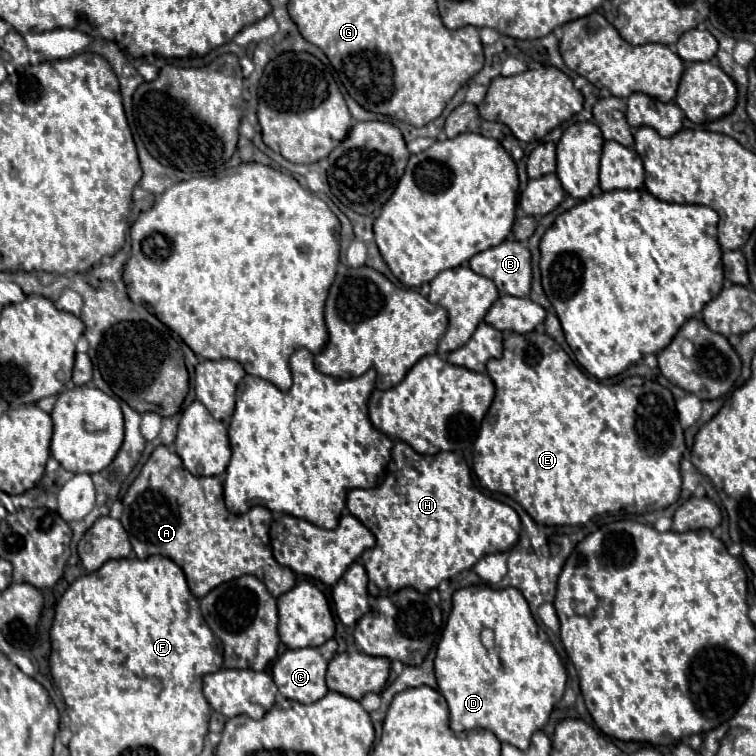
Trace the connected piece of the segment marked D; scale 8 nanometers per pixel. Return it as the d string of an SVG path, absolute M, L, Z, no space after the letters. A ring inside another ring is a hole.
M487 584L461 588L453 594L453 610L443 630L443 638L437 646L435 674L439 692L449 704L453 732L485 728L491 730L499 738L499 742L507 742L519 750L527 750L531 744L531 736L549 722L549 714L553 706L561 700L567 682L565 666L557 656L553 644L547 640L547 634L531 616L529 604L527 600L523 600L523 594L515 588L493 590ZM485 628L493 630L495 634L493 648L485 648L481 644L481 632Z

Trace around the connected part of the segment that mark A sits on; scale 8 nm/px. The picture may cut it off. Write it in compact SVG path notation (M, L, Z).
M157 446L135 482L123 496L121 524L129 534L133 552L145 560L153 554L167 556L185 572L195 598L203 598L215 586L251 574L259 578L271 596L289 592L297 576L283 568L271 550L269 528L273 516L267 508L255 506L247 514L231 514L223 502L223 482L217 476L193 476L181 458L167 446Z

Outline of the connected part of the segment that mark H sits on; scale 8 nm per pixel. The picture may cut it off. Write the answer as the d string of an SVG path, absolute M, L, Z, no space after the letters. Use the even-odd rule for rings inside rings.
M395 442L389 472L383 484L369 490L351 490L347 496L347 508L377 538L377 544L371 550L365 550L361 556L361 562L369 574L371 596L393 596L401 588L415 588L417 592L427 594L443 580L473 568L473 564L485 554L509 552L517 544L521 532L517 512L511 506L485 496L471 480L471 470L461 456L455 452L423 456L405 442Z

